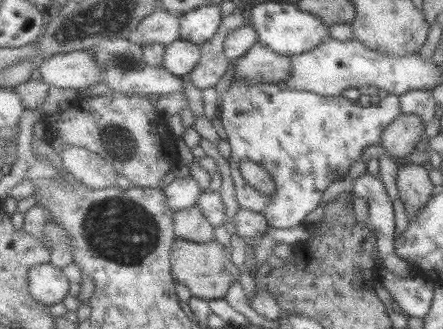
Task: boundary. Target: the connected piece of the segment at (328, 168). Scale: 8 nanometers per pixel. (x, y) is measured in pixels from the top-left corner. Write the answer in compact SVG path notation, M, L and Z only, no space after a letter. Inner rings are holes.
M241 80L232 81L231 87L223 95L221 119L228 133L231 155L227 160L230 162L231 177L240 207L263 214L269 225L277 229L305 224L305 216L319 207L327 187L349 173L351 164L361 159L365 147L381 145L381 134L401 114L400 97L388 94L379 101L379 105L361 107L358 102L347 100L342 95L323 97L309 91L293 91L281 82L249 84ZM247 159L269 172L275 181L272 195L263 194L244 181L240 172L240 161Z

